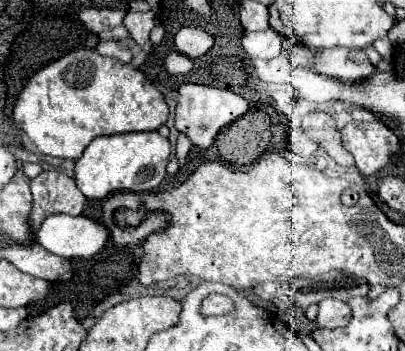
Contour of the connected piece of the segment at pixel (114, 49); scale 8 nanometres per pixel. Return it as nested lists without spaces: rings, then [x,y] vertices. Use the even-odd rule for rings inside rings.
[[[104,40],[104,42],[98,42],[96,50],[98,50],[102,56],[118,58],[120,62],[130,62],[130,52],[126,50],[124,42],[120,42],[120,40]]]

